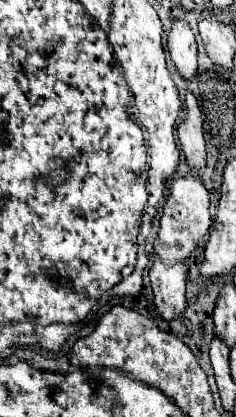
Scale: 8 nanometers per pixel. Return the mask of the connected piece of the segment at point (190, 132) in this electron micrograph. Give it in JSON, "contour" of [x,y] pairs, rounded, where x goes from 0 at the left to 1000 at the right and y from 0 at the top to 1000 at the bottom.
{"contour":[[[784,221],[784,283],[750,302],[767,355],[792,374],[792,388],[809,403],[860,403],[869,398],[869,331],[860,331],[860,293],[852,293],[852,264],[835,254],[835,240],[818,221]]]}

